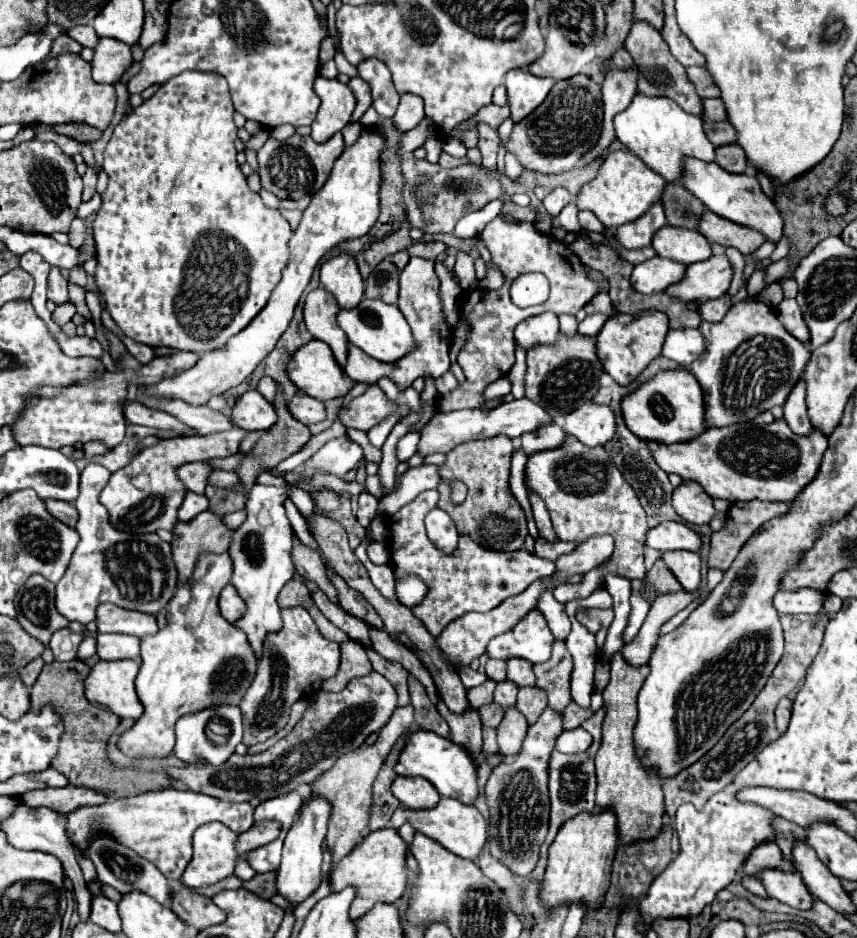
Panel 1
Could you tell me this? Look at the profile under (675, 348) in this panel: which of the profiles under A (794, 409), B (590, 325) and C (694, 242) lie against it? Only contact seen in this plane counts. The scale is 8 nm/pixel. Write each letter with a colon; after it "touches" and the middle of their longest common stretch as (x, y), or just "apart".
A: apart
B: apart
C: apart

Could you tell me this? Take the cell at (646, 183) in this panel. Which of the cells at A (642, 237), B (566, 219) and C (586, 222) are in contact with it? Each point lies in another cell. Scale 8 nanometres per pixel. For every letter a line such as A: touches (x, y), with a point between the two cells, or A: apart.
A: touches (639, 215)
B: touches (576, 205)
C: touches (594, 215)

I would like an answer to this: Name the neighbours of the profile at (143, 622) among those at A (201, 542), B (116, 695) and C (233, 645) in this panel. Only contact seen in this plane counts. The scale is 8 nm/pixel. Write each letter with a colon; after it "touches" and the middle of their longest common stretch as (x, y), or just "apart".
A: apart
B: apart
C: touches (151, 634)

